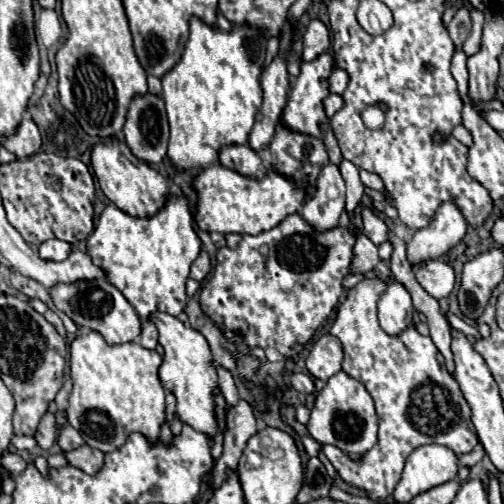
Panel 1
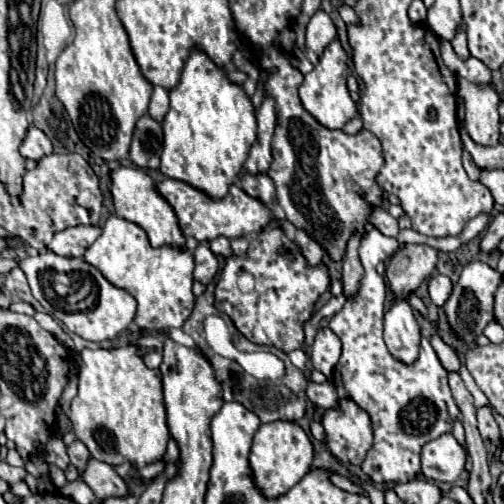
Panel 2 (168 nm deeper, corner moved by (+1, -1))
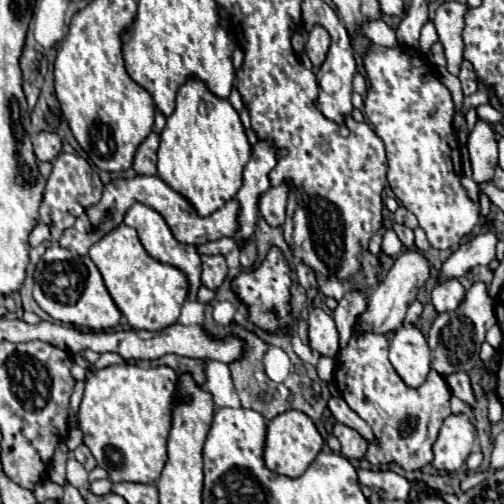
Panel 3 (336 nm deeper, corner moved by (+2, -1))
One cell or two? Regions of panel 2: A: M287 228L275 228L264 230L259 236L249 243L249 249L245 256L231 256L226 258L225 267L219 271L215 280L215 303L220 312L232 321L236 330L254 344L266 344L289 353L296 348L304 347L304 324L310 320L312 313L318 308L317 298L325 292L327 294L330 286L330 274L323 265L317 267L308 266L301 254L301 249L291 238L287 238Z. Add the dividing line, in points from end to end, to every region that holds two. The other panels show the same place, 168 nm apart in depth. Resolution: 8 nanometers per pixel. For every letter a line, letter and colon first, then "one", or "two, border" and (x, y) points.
A: one

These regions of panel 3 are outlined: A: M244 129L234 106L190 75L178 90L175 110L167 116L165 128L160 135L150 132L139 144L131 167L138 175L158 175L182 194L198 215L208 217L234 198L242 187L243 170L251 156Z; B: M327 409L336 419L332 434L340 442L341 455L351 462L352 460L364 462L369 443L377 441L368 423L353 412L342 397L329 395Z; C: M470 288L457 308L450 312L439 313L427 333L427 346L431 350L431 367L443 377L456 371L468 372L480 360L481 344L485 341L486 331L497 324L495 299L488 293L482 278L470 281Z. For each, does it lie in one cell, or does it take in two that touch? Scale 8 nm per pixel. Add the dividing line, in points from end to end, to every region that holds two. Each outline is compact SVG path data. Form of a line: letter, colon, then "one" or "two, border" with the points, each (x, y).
A: two, border (160, 135), (156, 152), (157, 174)
B: two, border (336, 421), (355, 429), (368, 443)
C: one

